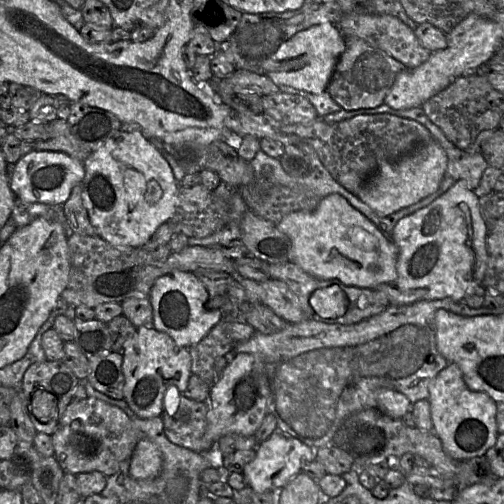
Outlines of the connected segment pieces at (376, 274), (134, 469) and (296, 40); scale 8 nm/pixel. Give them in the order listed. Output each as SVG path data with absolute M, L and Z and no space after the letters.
M339 194L321 198L314 211L296 211L286 215L277 224L277 228L291 241L290 261L315 278L337 280L346 286L365 289L375 289L378 285L393 282L397 278L397 246Z
M149 439L138 440L130 459L129 474L138 480L156 478L163 466L163 456Z
M323 23L297 32L282 43L264 62L263 74L280 87L292 87L301 92L326 91L334 68L345 50L345 37L338 26Z

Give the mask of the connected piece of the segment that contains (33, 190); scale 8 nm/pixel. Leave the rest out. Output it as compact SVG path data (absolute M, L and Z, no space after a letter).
M33 150L10 166L9 186L13 194L28 203L63 205L72 189L82 182L85 175L83 162L63 152Z

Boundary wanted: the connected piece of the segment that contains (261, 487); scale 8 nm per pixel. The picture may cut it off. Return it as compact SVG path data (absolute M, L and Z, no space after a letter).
M275 430L265 441L259 443L255 449L255 458L243 469L243 476L247 486L256 492L266 492L282 489L291 479L297 476L304 465L316 459L315 449L300 440L286 436Z

